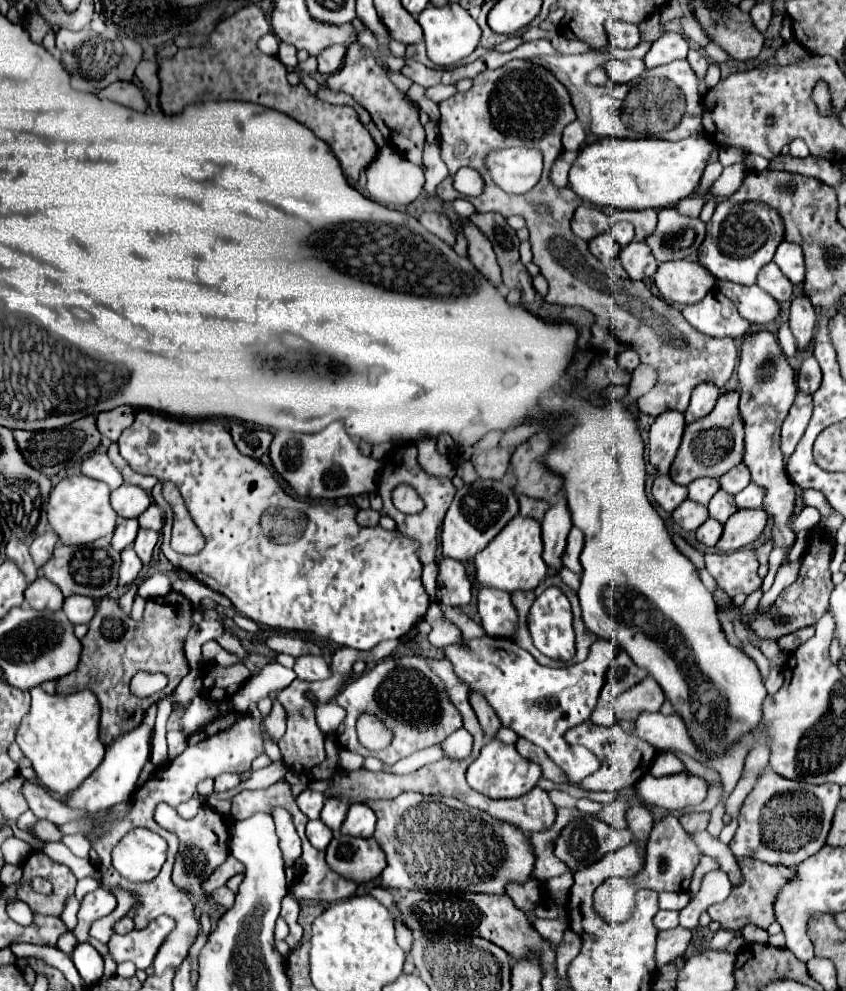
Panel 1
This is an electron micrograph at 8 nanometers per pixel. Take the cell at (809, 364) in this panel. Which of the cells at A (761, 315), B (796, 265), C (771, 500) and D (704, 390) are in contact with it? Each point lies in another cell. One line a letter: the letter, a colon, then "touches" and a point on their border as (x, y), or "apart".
A: apart
B: apart
C: touches (796, 380)
D: apart

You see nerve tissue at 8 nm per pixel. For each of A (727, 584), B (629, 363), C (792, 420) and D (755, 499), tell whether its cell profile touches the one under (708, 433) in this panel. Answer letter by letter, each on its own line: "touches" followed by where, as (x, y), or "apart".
A: apart
B: apart
C: apart
D: apart

